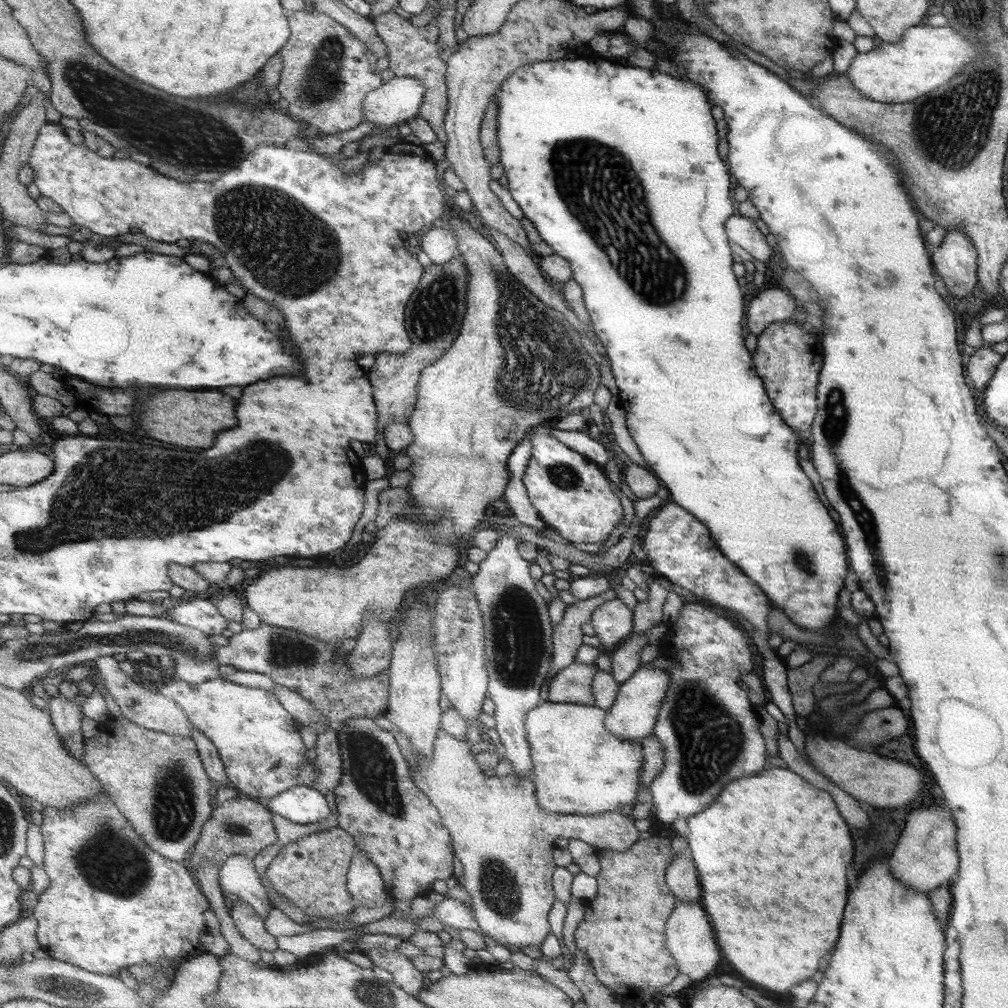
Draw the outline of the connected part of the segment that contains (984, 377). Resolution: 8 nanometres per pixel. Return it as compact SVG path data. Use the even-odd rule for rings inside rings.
M981 345L966 360L965 373L975 390L985 391L989 380L996 372L997 364L1001 362L1001 357L1003 356L993 352L988 345Z

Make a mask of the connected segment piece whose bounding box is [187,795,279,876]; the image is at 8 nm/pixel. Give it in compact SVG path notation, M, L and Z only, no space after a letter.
M239 795L215 806L212 818L204 826L199 843L191 850L187 865L195 876L201 864L205 862L215 862L215 866L221 872L227 858L233 855L245 855L249 860L254 860L261 850L275 844L278 840L274 814L267 805L249 796Z

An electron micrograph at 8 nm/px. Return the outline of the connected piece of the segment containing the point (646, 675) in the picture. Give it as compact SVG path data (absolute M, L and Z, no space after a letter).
M641 663L628 679L618 685L618 693L610 708L607 710L605 726L616 737L641 740L647 736L654 727L660 714L662 702L670 686L670 676L666 668L660 668L650 663Z

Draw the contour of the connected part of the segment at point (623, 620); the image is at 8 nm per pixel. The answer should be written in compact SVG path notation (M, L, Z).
M611 599L600 604L590 616L590 623L603 648L621 644L625 636L631 634L631 612L619 599Z

